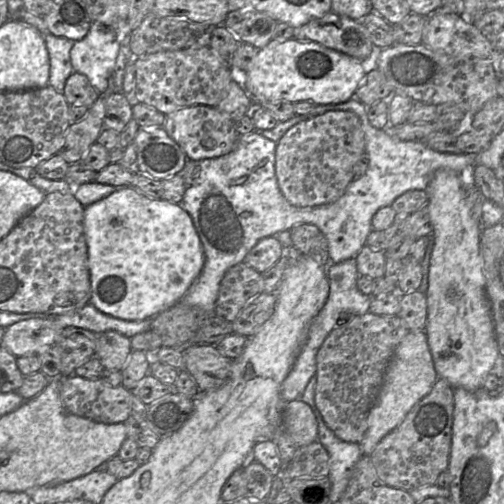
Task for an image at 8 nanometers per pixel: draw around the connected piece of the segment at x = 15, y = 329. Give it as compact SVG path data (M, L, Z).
M49 319L21 320L5 328L1 346L16 357L39 355L56 344L63 328Z

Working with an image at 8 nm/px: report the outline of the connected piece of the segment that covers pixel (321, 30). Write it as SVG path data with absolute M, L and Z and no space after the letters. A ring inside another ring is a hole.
M333 11L295 28L293 39L316 42L362 62L368 58L374 46L364 26Z

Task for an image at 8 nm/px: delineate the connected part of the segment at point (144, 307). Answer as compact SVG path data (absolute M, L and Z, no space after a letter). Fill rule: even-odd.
M133 187L119 188L85 207L84 231L91 278L90 303L115 318L129 321L154 318L179 302L204 266L203 246L191 216L180 205L148 198Z

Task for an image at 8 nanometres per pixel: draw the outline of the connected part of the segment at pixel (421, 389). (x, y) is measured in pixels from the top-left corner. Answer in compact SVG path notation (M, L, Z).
M409 331L396 348L386 369L377 399L367 418L367 429L359 443L363 455L370 455L377 444L399 426L411 409L432 390L438 374L434 367L425 331Z

